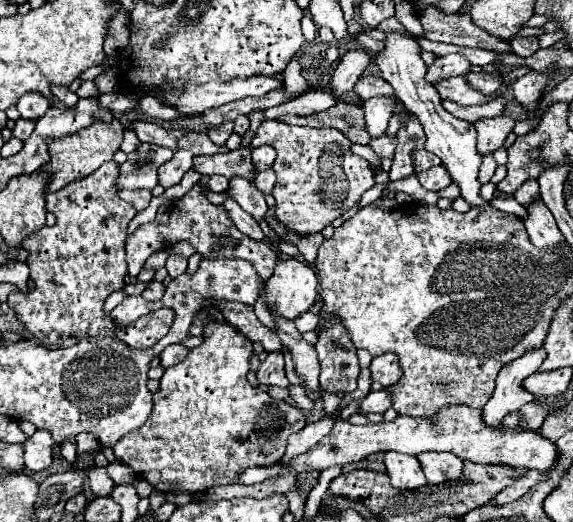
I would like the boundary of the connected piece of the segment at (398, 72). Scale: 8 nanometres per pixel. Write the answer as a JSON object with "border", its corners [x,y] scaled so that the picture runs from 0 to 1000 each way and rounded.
{"border":[[[679,59],[672,63],[672,79],[668,79],[668,94],[658,98],[651,105],[654,125],[665,136],[665,148],[682,159],[682,167],[689,170],[689,186],[696,186],[696,193],[717,209],[721,220],[728,220],[728,228],[735,232],[742,259],[745,259],[745,278],[742,285],[759,293],[773,320],[780,324],[780,331],[787,335],[787,347],[805,362],[805,377],[822,393],[822,397],[850,397],[857,393],[853,385],[846,385],[839,377],[839,351],[836,351],[836,320],[839,320],[839,297],[832,293],[829,278],[832,278],[832,255],[829,255],[829,239],[815,236],[808,228],[791,224],[787,216],[780,216],[770,201],[770,186],[759,174],[759,167],[742,151],[745,140],[745,125],[735,113],[735,86],[731,86],[731,71],[717,67],[717,63],[700,63],[700,59]]]}

